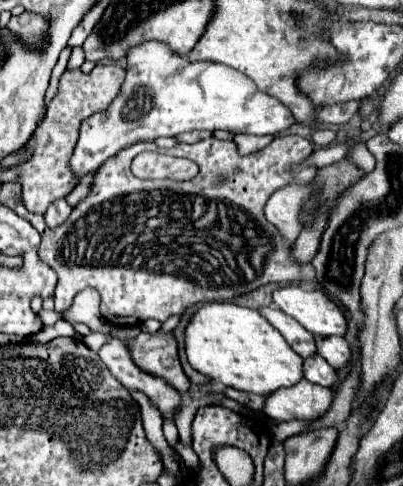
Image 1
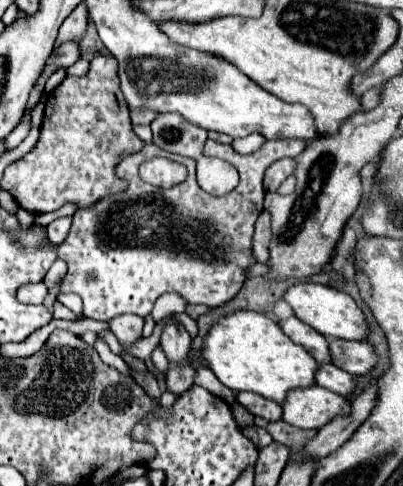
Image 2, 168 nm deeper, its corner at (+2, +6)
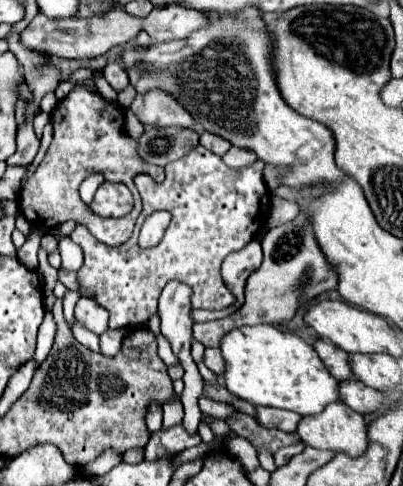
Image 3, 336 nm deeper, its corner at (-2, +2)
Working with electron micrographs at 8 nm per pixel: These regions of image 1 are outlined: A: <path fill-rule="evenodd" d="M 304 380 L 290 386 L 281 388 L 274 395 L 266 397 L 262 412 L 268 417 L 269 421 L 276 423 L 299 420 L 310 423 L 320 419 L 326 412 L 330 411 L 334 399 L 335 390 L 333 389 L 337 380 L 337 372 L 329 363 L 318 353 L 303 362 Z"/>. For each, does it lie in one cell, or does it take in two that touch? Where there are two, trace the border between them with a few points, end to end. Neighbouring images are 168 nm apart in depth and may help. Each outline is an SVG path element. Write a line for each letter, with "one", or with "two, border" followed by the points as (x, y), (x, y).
A: two, border (304, 379), (318, 384), (332, 389)

